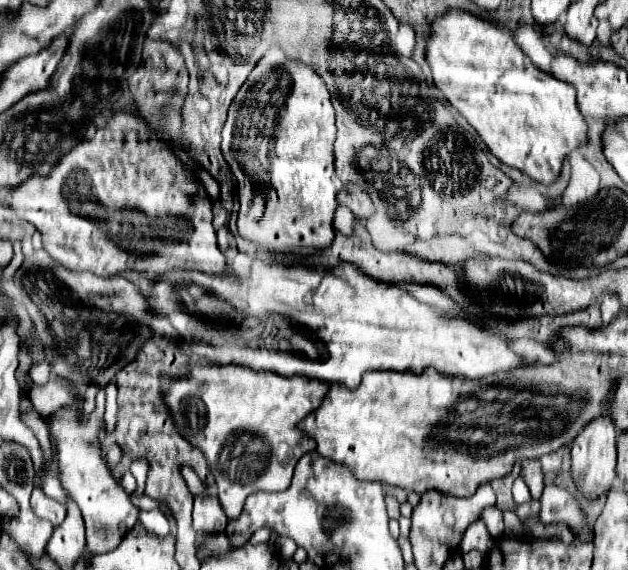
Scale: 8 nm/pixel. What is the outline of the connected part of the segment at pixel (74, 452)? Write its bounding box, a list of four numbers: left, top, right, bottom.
[48,396,138,552]

